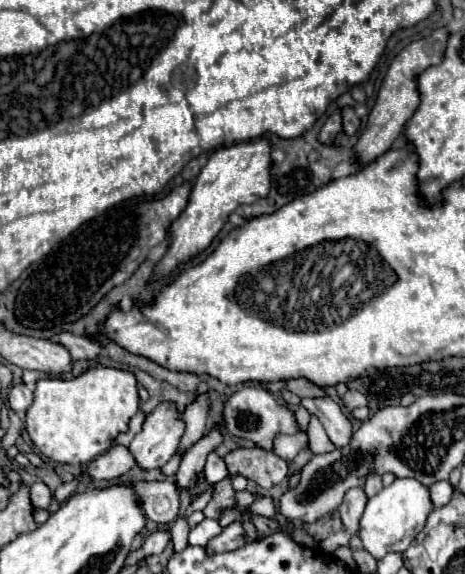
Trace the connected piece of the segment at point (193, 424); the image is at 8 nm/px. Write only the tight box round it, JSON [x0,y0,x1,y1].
[161,393,211,475]

